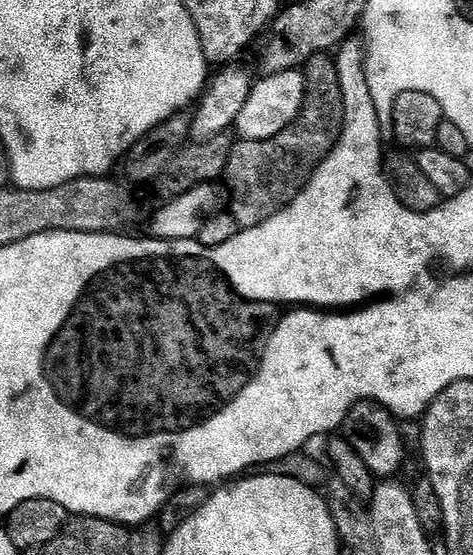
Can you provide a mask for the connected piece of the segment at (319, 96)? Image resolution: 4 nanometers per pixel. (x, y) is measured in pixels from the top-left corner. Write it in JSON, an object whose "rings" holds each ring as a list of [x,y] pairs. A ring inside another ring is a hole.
{"rings":[[[313,58],[306,65],[306,91],[304,105],[300,107],[298,118],[286,130],[265,140],[237,139],[228,149],[228,161],[222,177],[223,191],[226,193],[226,208],[232,211],[232,220],[237,229],[253,228],[278,214],[308,184],[308,179],[316,173],[316,167],[332,153],[334,145],[340,141],[340,129],[344,127],[342,94],[338,86],[338,74],[331,63],[323,64],[323,59]]]}

